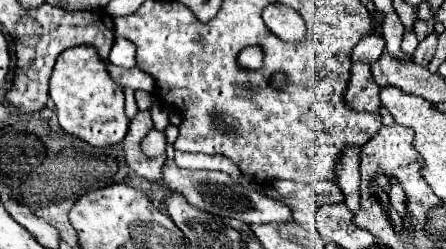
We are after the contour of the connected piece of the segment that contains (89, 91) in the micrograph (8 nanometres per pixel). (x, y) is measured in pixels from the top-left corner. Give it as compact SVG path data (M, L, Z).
M92 46L68 48L58 56L50 78L50 98L56 106L62 130L86 140L90 146L112 146L126 136L128 118L124 114L124 92L112 82L106 64Z

